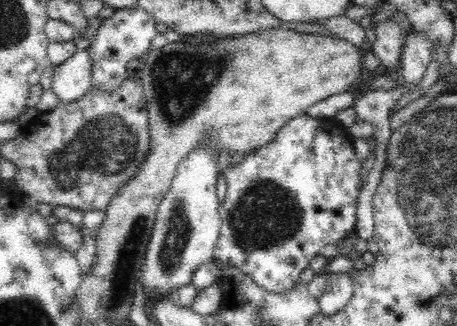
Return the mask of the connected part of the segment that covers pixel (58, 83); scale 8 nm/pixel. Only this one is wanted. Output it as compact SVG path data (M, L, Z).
M77 49L71 56L54 69L51 89L64 103L80 100L92 86L92 63L90 51Z

